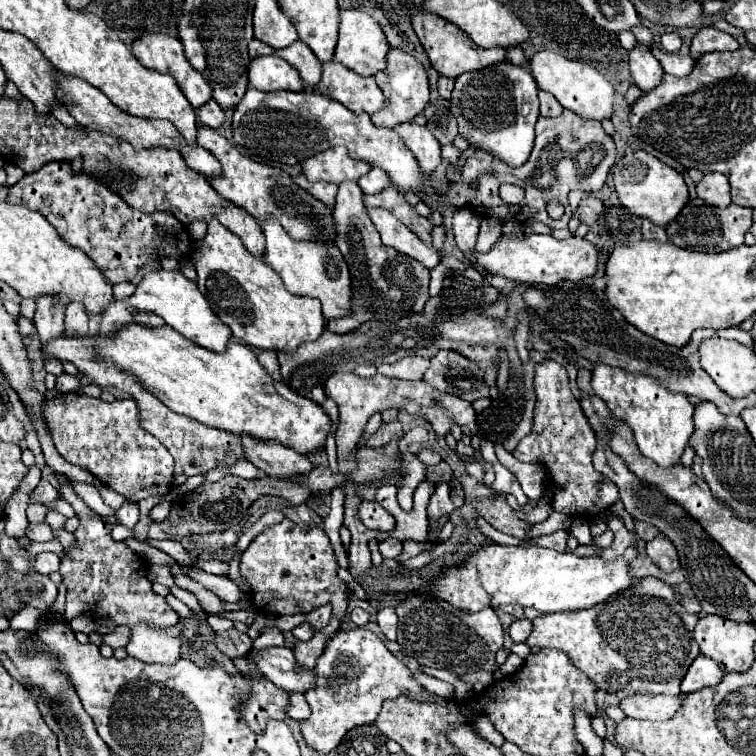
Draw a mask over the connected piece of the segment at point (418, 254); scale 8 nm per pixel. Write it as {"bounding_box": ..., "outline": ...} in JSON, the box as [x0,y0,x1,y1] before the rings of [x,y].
{"bounding_box":[368,209,440,269],"outline":[[[368,209],[368,215],[380,231],[384,245],[394,247],[396,251],[424,263],[428,269],[434,269],[440,263],[440,251],[434,245],[426,245],[416,233],[406,229],[392,213],[384,209]]]}

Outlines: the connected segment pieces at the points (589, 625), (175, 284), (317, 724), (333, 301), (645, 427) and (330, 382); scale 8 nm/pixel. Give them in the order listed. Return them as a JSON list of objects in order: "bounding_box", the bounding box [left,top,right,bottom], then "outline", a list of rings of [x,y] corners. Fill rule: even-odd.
[{"bounding_box":[526,577,698,699],"outline":[[[646,577],[636,589],[612,595],[608,601],[584,609],[580,613],[550,613],[532,621],[532,631],[526,639],[528,647],[554,647],[568,655],[568,659],[582,669],[598,689],[614,693],[618,699],[628,695],[680,695],[680,681],[688,665],[696,659],[698,643],[694,641],[694,625],[698,615],[686,613],[676,601],[676,593],[660,579]]]},{"bounding_box":[100,269,232,351],"outline":[[[158,269],[158,271],[150,271],[142,277],[142,281],[136,285],[136,293],[126,301],[126,303],[110,303],[108,311],[102,317],[100,323],[100,333],[112,333],[118,327],[126,325],[132,321],[132,313],[134,311],[150,311],[160,315],[166,325],[170,325],[172,329],[176,329],[182,337],[186,337],[188,341],[210,349],[210,351],[224,351],[228,339],[232,337],[230,329],[216,317],[216,313],[210,309],[208,301],[202,297],[202,293],[198,291],[198,285],[190,279],[186,279],[182,275],[182,271],[166,271],[166,269]]]},{"bounding_box":[302,627,434,753],"outline":[[[356,627],[336,633],[324,649],[314,673],[318,675],[318,687],[310,689],[304,697],[312,709],[312,715],[302,721],[302,735],[306,743],[322,753],[338,747],[342,737],[356,725],[372,723],[382,709],[384,699],[406,695],[414,701],[434,701],[434,693],[424,689],[410,669],[386,649],[386,645],[368,629]]]},{"bounding_box":[260,217,350,319],"outline":[[[274,217],[260,221],[260,227],[266,237],[264,263],[282,277],[284,287],[294,295],[320,299],[326,319],[344,317],[350,309],[350,273],[338,247],[332,241],[294,241]]]},{"bounding_box":[592,363,694,467],"outline":[[[596,363],[592,369],[592,389],[600,399],[606,401],[614,417],[628,423],[644,457],[650,457],[662,467],[670,467],[680,461],[680,455],[694,433],[694,405],[684,393],[672,393],[662,385],[660,379],[644,373],[630,373],[628,379],[614,377],[614,367],[600,363]]]},{"bounding_box":[324,373,478,473],"outline":[[[334,373],[326,379],[324,383],[324,393],[326,397],[334,399],[338,403],[340,409],[340,427],[336,431],[336,445],[338,445],[338,463],[342,473],[350,473],[356,469],[354,463],[354,451],[356,451],[356,443],[366,427],[366,421],[384,409],[400,409],[400,411],[408,411],[410,415],[420,415],[426,421],[432,423],[436,435],[446,435],[450,433],[450,427],[456,425],[466,425],[472,433],[478,433],[476,427],[476,417],[474,417],[474,409],[468,401],[456,397],[456,395],[448,395],[448,393],[440,393],[436,389],[432,389],[428,383],[424,381],[402,381],[396,377],[386,377],[376,373],[374,377],[358,377],[354,373]]]}]

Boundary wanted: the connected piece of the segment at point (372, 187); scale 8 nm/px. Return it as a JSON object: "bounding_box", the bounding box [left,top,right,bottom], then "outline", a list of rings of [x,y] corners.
{"bounding_box":[358,167,390,193],"outline":[[[372,167],[366,175],[362,175],[358,179],[358,185],[364,193],[380,193],[382,189],[386,189],[390,185],[390,179],[380,167]]]}

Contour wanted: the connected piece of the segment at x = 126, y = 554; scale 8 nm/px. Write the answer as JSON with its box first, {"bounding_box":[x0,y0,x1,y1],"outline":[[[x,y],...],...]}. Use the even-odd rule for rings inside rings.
{"bounding_box":[60,485,178,627],"outline":[[[68,485],[60,487],[60,497],[66,499],[72,509],[76,511],[80,525],[74,531],[76,547],[68,549],[68,555],[62,559],[60,575],[64,579],[64,585],[68,587],[66,595],[66,609],[62,613],[62,619],[70,623],[78,615],[106,615],[114,619],[118,625],[136,625],[136,623],[148,623],[152,627],[170,627],[178,623],[178,613],[166,603],[164,597],[156,595],[152,591],[152,583],[146,577],[146,563],[140,555],[136,555],[132,549],[126,547],[124,541],[114,541],[110,537],[112,525],[102,521],[100,515],[96,515]]]}

